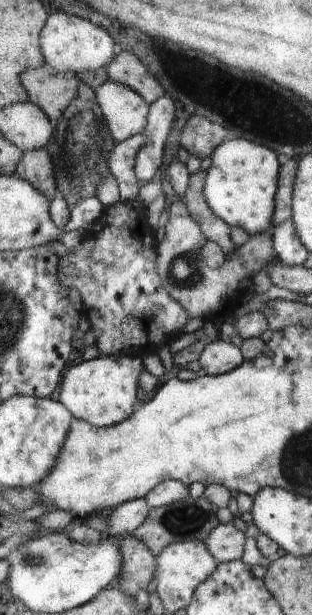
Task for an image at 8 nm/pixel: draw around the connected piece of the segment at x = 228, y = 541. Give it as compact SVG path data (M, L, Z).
M233 522L219 523L209 534L206 544L218 563L230 563L242 559L244 533L240 533Z

